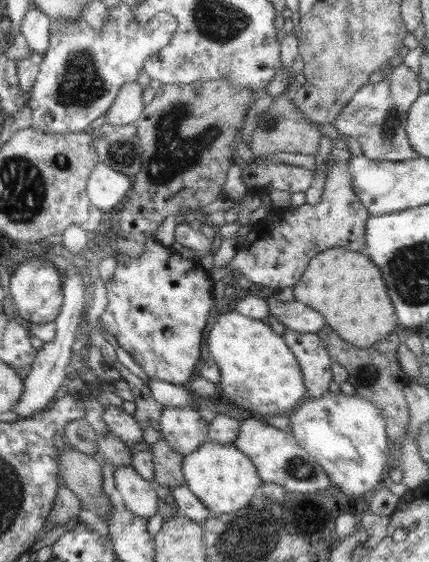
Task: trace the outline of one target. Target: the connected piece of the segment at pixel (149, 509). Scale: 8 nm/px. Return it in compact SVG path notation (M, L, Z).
M132 466L115 468L113 475L116 489L129 512L146 520L159 512L162 504L158 501L155 483L145 480Z

